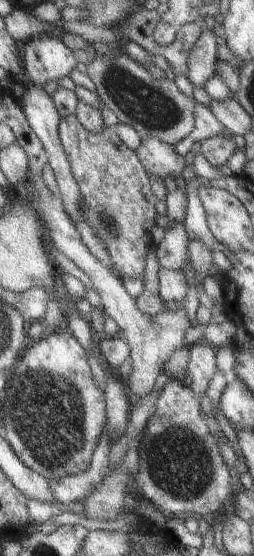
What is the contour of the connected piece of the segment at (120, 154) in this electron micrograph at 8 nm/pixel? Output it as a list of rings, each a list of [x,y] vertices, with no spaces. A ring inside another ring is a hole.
[[[74,114],[58,118],[57,136],[60,146],[68,162],[69,172],[73,182],[77,184],[79,198],[81,198],[81,212],[85,224],[93,230],[93,234],[103,240],[105,250],[109,254],[110,270],[119,280],[129,278],[143,280],[146,255],[151,248],[149,229],[155,224],[156,209],[155,194],[151,191],[148,175],[139,163],[137,156],[129,150],[116,134],[114,126],[103,126],[99,132],[87,132],[75,119]]]

